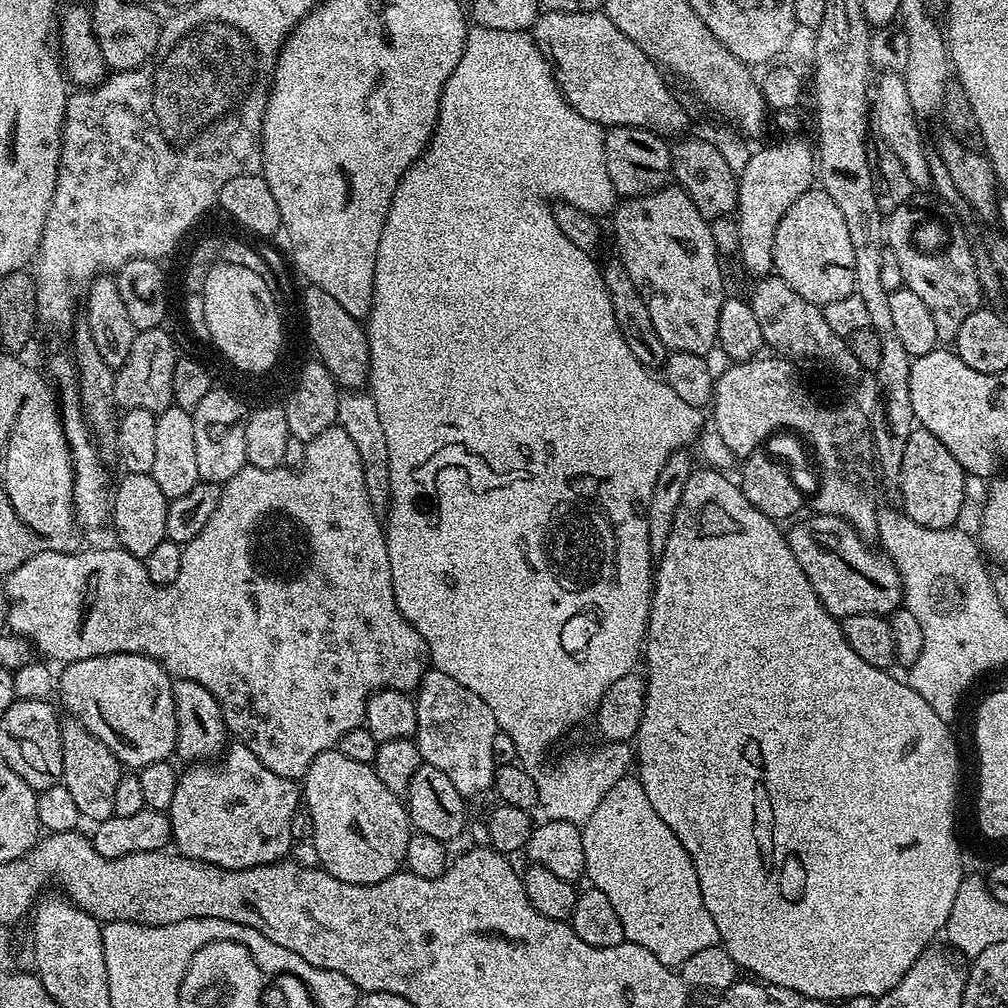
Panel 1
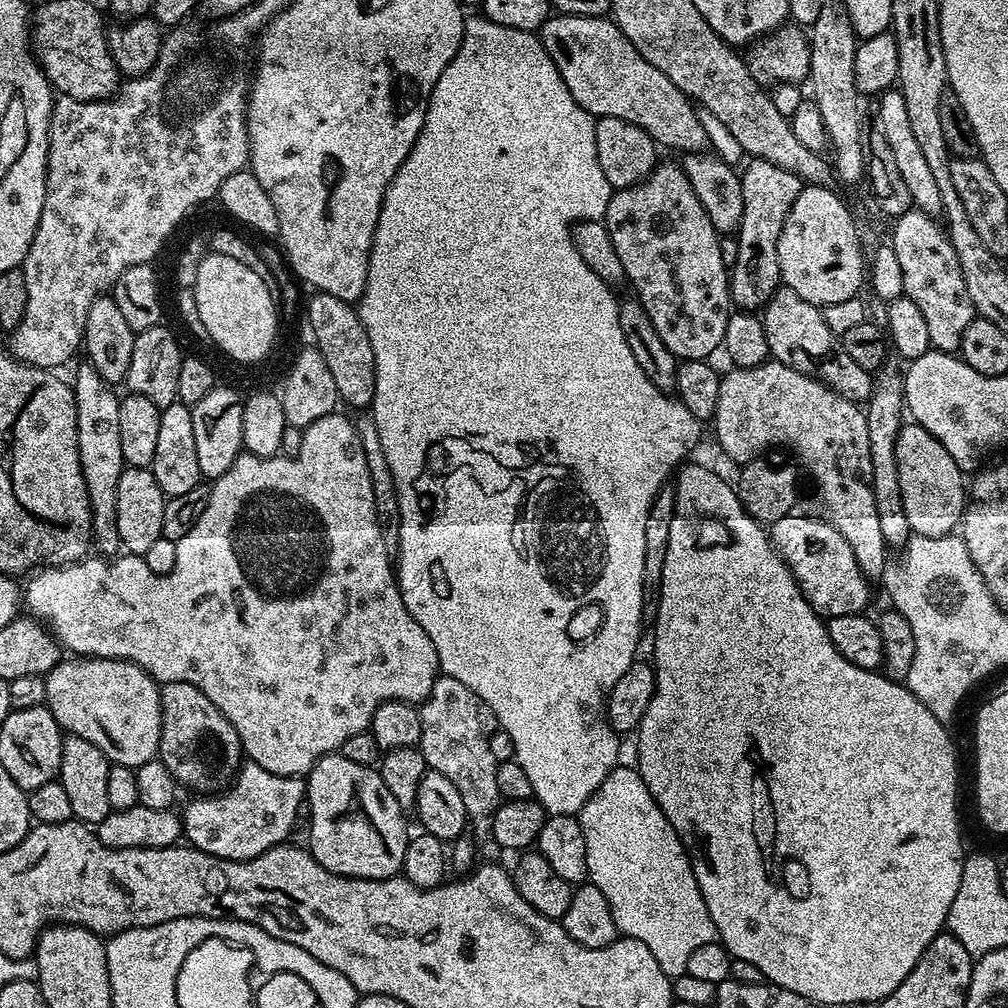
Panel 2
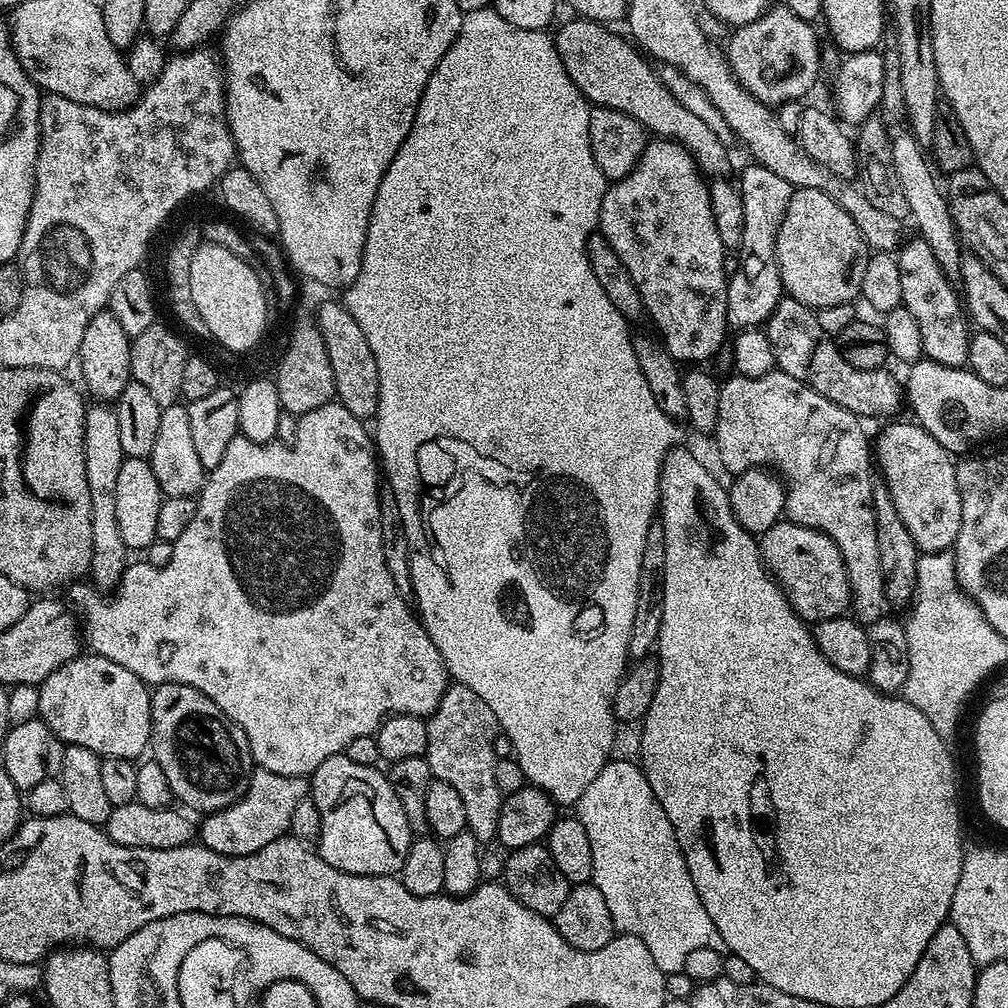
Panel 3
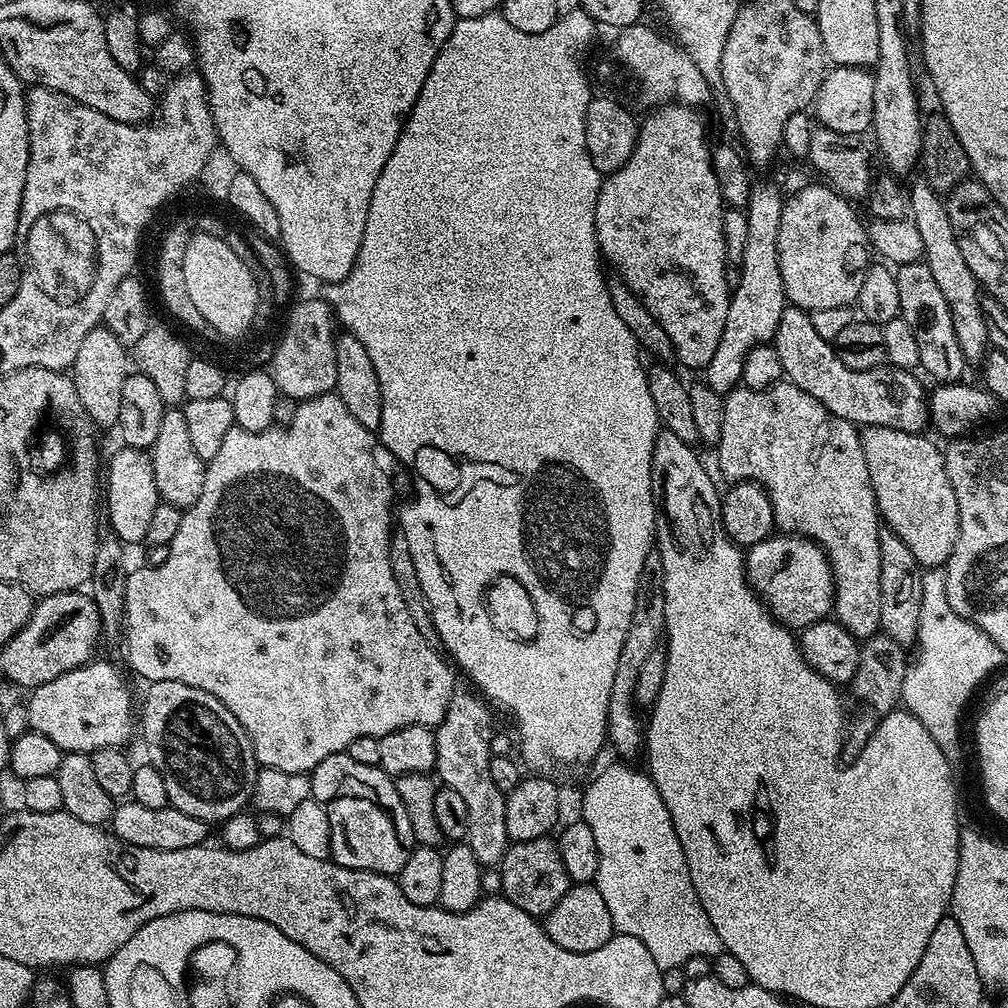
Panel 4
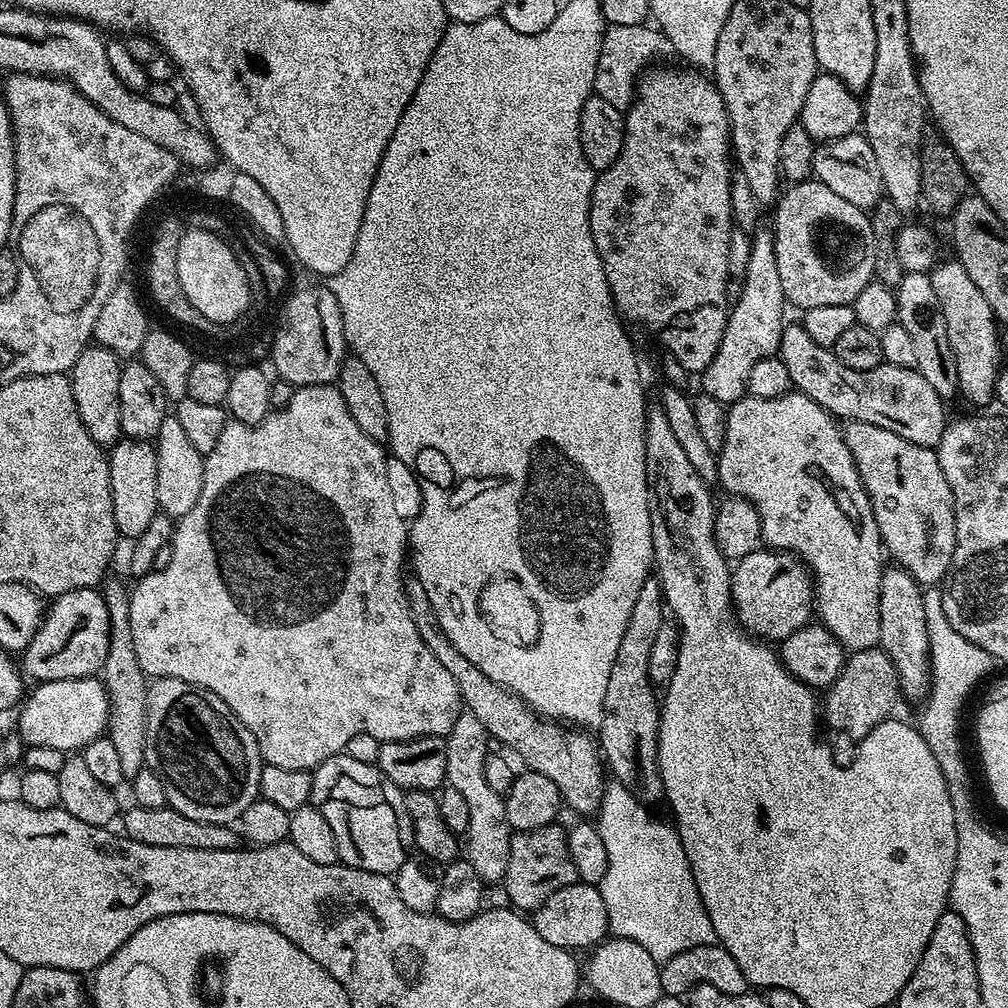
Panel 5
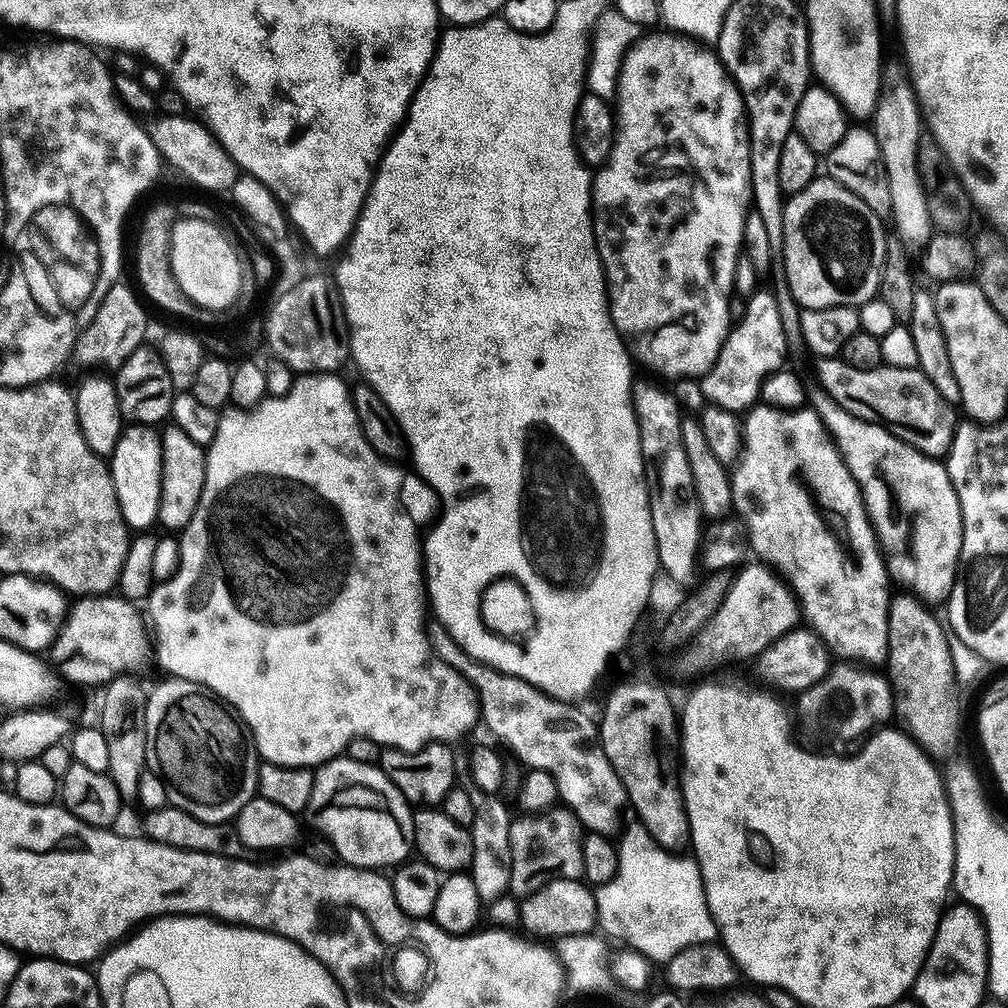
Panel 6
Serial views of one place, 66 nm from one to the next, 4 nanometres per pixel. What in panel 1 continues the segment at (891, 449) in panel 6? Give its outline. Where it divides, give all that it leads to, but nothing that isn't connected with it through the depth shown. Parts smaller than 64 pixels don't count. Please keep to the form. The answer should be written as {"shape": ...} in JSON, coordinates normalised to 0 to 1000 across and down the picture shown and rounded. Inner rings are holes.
{"shape":[[[906,424],[899,435],[898,450],[895,453],[894,468],[891,475],[893,492],[897,495],[895,508],[909,519],[925,524],[943,524],[949,518],[956,504],[956,463],[927,435],[918,425]]]}

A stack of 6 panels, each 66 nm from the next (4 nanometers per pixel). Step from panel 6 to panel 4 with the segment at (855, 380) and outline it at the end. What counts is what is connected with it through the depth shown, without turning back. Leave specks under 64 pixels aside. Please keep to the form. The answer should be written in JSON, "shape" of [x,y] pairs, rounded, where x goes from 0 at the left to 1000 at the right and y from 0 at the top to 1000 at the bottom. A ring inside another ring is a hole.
{"shape":[[[789,304],[779,306],[772,319],[768,344],[775,357],[775,367],[781,380],[800,387],[819,407],[839,415],[850,423],[883,423],[896,429],[918,428],[923,421],[922,394],[913,382],[908,368],[899,365],[874,363],[861,367],[843,367],[831,355],[826,342],[808,328],[808,319],[799,307]]]}

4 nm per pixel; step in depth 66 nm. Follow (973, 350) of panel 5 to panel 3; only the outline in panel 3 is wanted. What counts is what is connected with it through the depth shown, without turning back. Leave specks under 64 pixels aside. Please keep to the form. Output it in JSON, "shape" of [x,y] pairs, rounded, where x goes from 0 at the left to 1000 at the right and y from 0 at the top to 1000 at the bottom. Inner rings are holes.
{"shape":[[[894,129],[885,135],[885,153],[887,155],[887,170],[895,181],[895,189],[899,200],[903,200],[905,209],[904,221],[909,221],[909,226],[914,237],[917,237],[921,244],[927,248],[927,254],[935,264],[935,268],[941,276],[948,276],[952,273],[952,252],[954,239],[948,228],[948,221],[942,212],[942,204],[938,188],[929,180],[930,170],[924,158],[919,156],[918,148],[906,137],[905,132]]]}

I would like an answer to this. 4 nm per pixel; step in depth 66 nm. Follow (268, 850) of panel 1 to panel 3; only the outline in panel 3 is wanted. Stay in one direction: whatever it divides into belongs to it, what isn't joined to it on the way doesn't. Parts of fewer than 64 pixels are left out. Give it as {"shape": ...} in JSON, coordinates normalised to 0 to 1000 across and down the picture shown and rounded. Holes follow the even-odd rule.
{"shape":[[[263,762],[251,765],[246,782],[236,796],[215,806],[205,807],[196,817],[196,833],[202,840],[221,849],[243,849],[268,839],[276,830],[283,828],[301,794],[308,790],[308,778],[301,770],[272,768]]]}

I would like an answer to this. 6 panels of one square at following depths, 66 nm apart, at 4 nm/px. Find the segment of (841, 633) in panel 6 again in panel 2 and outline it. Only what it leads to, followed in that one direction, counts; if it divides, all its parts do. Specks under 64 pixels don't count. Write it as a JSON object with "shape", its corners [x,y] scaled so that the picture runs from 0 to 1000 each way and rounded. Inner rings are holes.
{"shape":[[[765,355],[747,365],[727,364],[723,368],[722,370],[720,368],[717,370],[714,378],[712,403],[710,404],[710,412],[708,414],[710,437],[714,439],[715,446],[718,447],[724,455],[731,456],[731,461],[737,462],[741,460],[743,456],[757,453],[759,451],[758,447],[760,447],[765,440],[770,444],[783,444],[783,446],[794,455],[795,462],[806,471],[806,476],[810,479],[810,500],[813,503],[813,511],[820,516],[823,522],[827,522],[827,526],[831,526],[831,530],[835,530],[835,534],[839,534],[839,538],[843,538],[843,546],[847,546],[847,554],[858,571],[862,573],[873,573],[876,569],[877,561],[883,556],[883,545],[880,538],[875,534],[875,522],[871,518],[871,509],[867,502],[867,486],[864,485],[862,428],[860,426],[858,406],[854,404],[850,398],[840,397],[832,393],[831,390],[823,388],[820,383],[813,380],[810,373],[801,373],[799,369],[793,369],[784,363],[776,363],[776,359]]]}

